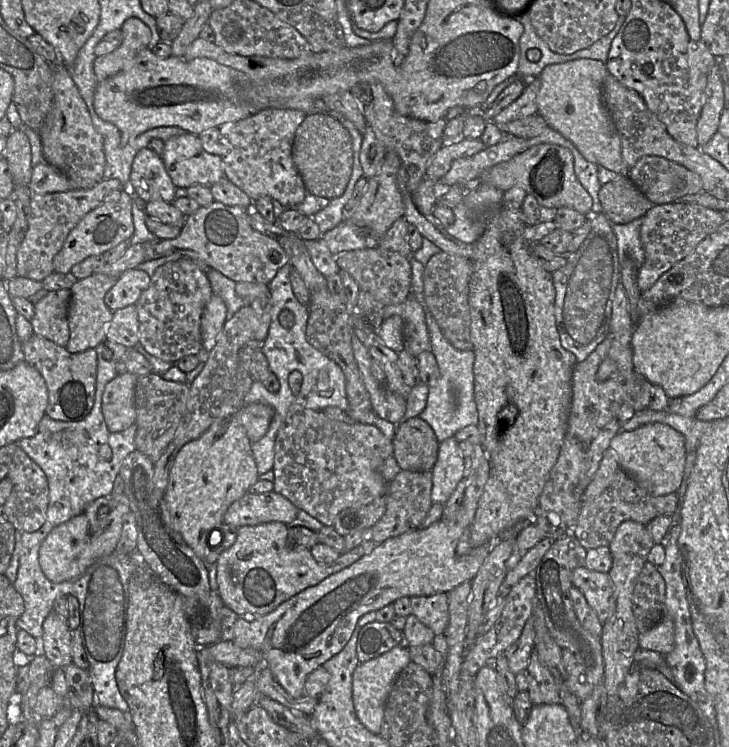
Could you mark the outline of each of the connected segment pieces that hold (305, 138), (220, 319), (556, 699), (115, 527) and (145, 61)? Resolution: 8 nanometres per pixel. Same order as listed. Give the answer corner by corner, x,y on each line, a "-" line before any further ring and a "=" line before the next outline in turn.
309,114
295,132
292,159
308,193
329,200
338,198
344,193
352,174
352,138
341,123
330,115
=
212,295
201,317
202,349
210,352
226,319
227,307
222,298
=
534,649
526,669
528,673
528,694
534,706
540,704
561,704
559,684
541,661
=
125,494
102,496
79,515
54,527
39,548
39,564
44,575
54,583
76,579
97,559
112,554
121,535
124,517
130,511
=
148,47
140,50
117,74
97,83
94,93
94,110
104,121
114,124
120,131
121,146
136,136
156,127
178,127
186,133
201,133
228,122
246,119
257,113
256,108
241,98
241,88
250,85
242,72
218,64
212,59
198,57
186,61
183,57
160,58

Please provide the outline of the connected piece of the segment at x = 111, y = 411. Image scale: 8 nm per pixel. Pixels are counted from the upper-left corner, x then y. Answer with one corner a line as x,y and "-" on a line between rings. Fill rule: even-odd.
125,373
114,377
102,395
102,412
109,432
121,432
136,422
134,389
138,376

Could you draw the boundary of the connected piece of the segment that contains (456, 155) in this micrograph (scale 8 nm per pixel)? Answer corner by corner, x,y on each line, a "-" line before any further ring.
480,138
463,139
460,142
443,146
429,161
424,178
437,183
449,171
453,161
472,156
485,148

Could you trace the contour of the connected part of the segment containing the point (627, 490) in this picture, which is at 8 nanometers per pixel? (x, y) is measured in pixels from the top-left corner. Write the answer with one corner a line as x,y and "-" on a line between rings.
609,447
604,453
599,468
582,497
582,510
571,530
586,549
610,546
619,526
628,520
648,525
654,518
673,516
678,510
679,496
673,492
663,496
653,496
640,487
619,464
617,453

